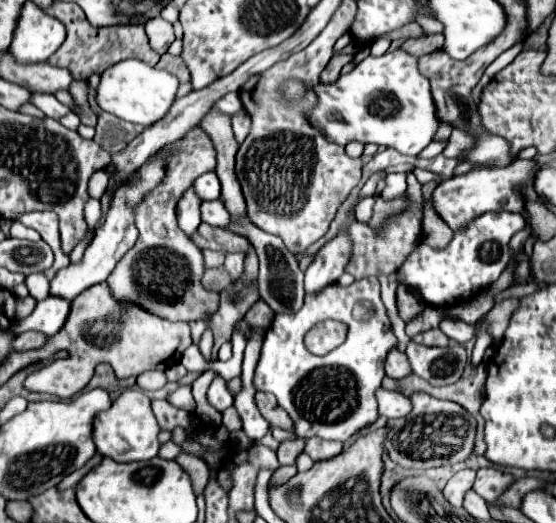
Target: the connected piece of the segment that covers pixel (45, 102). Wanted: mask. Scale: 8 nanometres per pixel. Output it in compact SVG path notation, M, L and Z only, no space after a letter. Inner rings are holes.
M33 93L33 97L29 97L29 103L33 103L37 109L41 109L51 119L61 119L63 115L71 111L67 105L59 103L51 93Z

